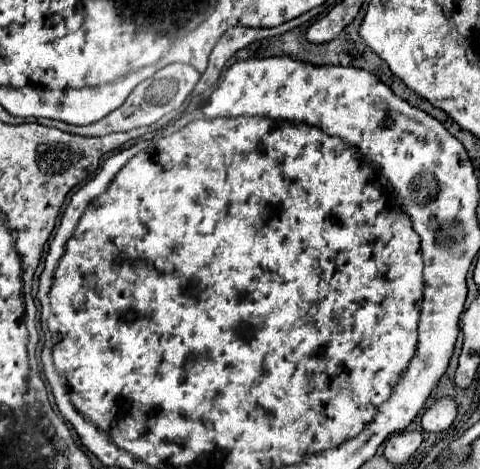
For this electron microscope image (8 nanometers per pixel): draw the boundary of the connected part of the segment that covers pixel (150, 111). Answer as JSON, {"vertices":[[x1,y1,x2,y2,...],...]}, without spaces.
{"vertices":[[187,64,165,66,155,76,143,80,129,94,129,98,125,100,125,104,119,106,109,116,105,116,103,120,99,120,95,124,89,124,89,126,71,126,71,124,63,122,61,130,69,132,69,134,79,134,79,136,105,136,105,134,111,134,111,132,127,132,127,130,133,130,133,128,139,128,139,126,151,126,159,118,163,118,165,114,169,114,171,110,179,108,185,102,185,98,193,92,193,88,199,82,199,78,201,78,201,74,193,66,187,66]]}

